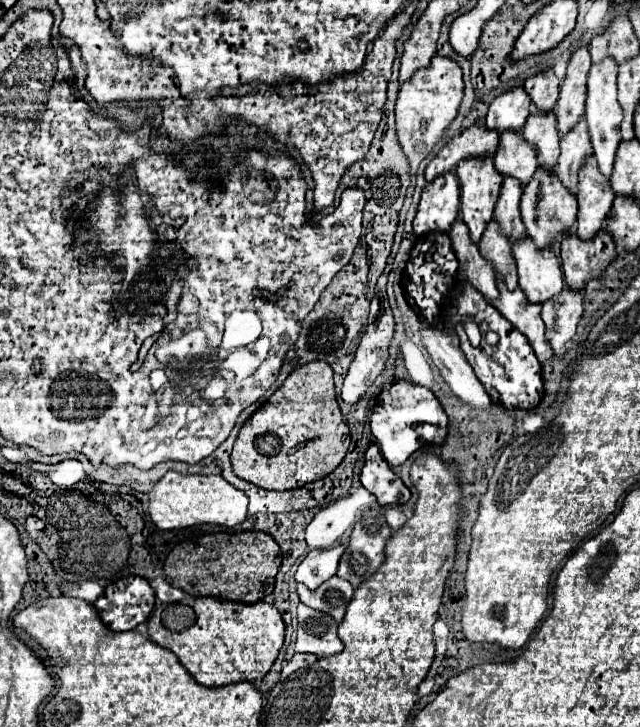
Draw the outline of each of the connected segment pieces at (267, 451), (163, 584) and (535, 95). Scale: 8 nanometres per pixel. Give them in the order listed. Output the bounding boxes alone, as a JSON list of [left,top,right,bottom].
[[232,361,350,491],[150,577,184,603],[524,69,560,111]]

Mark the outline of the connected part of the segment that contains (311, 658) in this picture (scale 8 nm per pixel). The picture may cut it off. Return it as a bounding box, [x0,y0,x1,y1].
[282,653,318,679]

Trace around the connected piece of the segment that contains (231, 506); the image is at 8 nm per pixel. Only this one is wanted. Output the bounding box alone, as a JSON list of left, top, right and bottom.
[148,471,248,529]

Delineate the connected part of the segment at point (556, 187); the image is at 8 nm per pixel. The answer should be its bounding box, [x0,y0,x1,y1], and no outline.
[520,167,578,249]

